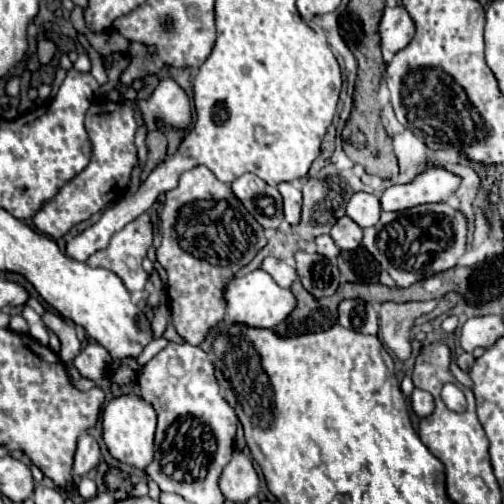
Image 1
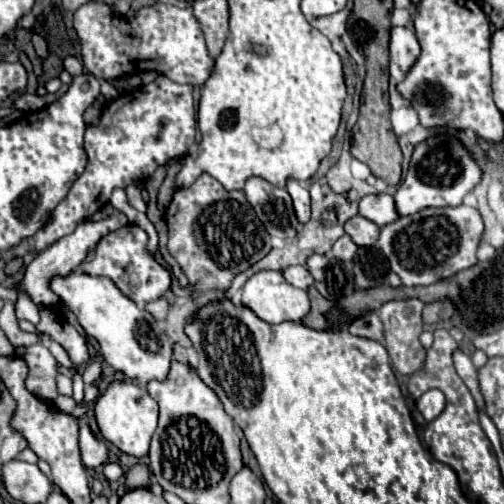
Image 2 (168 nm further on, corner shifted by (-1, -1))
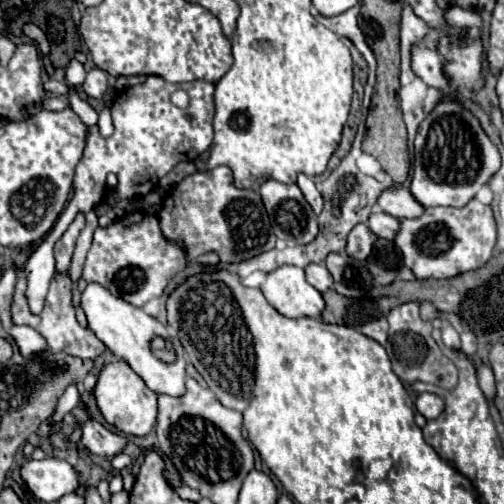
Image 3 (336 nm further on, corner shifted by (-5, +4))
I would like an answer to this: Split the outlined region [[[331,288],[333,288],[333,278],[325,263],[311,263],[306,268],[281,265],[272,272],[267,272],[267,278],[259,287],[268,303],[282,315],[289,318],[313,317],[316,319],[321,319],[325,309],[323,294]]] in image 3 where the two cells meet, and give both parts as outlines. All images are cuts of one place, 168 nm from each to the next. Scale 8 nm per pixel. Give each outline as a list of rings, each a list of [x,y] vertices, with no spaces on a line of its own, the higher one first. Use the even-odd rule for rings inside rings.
[[[311,263],[304,268],[306,272],[306,280],[308,283],[324,294],[333,288],[332,274],[328,272],[325,263]]]
[[[281,265],[259,287],[268,303],[289,318],[321,319],[325,309],[323,294],[306,280],[304,268]]]

